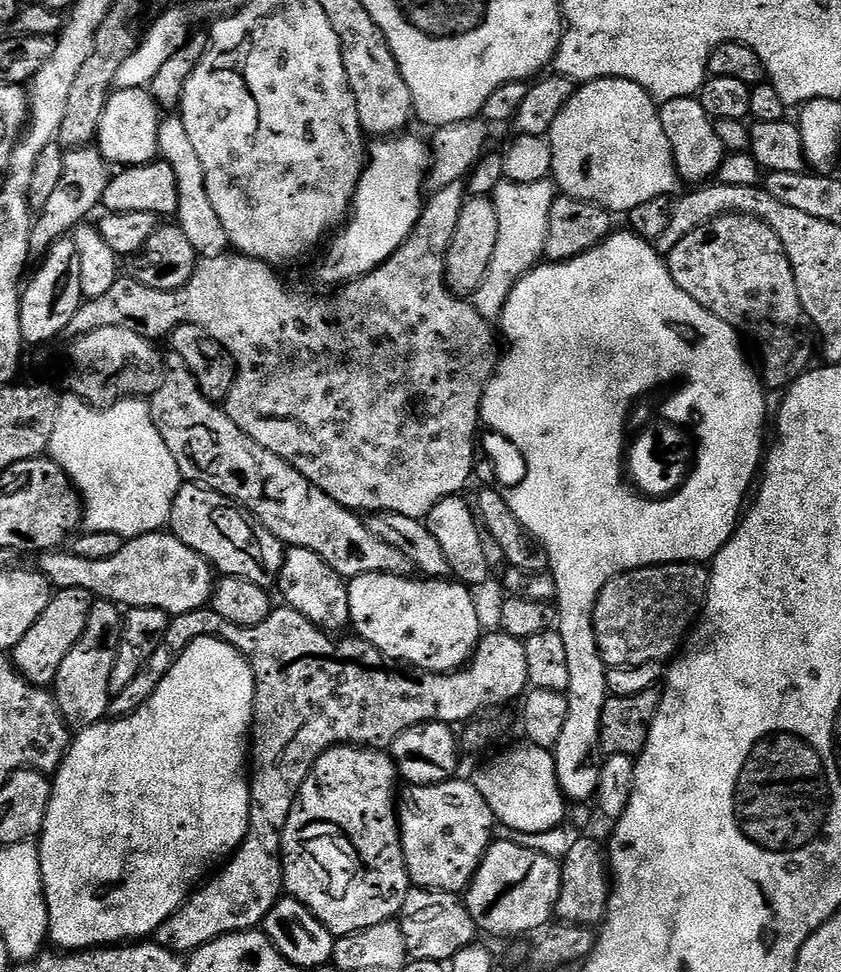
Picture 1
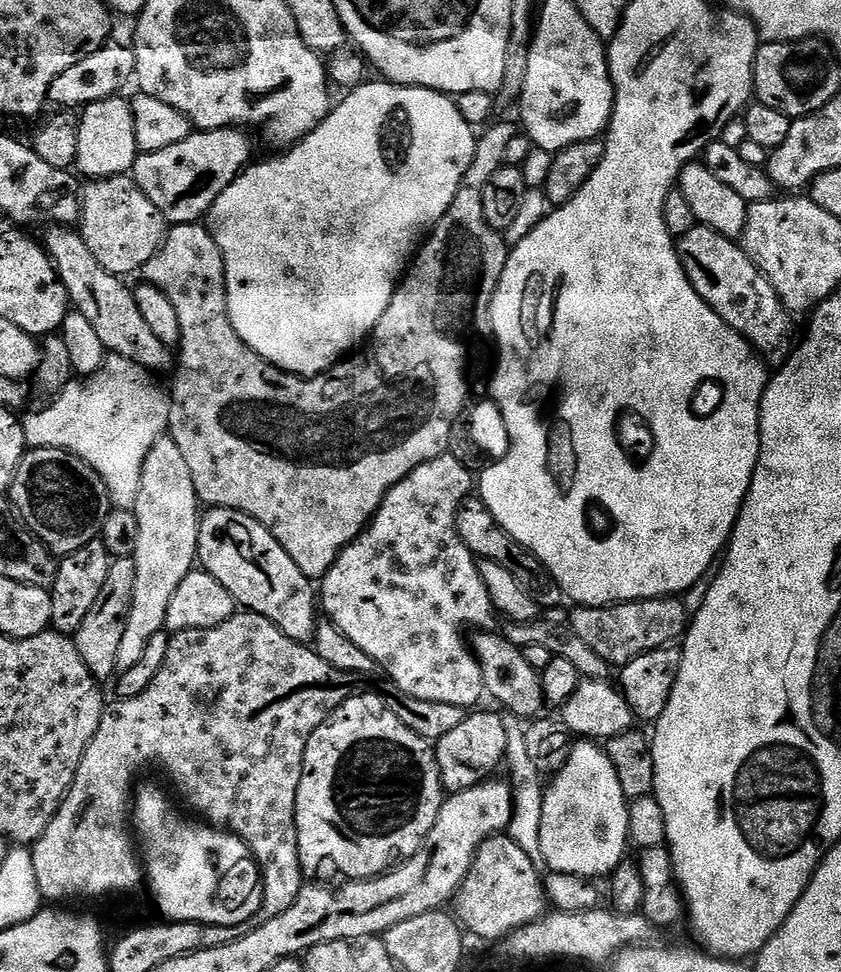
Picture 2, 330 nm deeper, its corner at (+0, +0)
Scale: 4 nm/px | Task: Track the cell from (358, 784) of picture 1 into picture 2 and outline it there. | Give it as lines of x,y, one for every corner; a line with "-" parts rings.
364,695
342,702
306,742
302,782
296,791
296,825
300,865
308,878
324,876
328,871
341,872
352,882
383,876
424,847
446,799
435,747
407,728
383,695

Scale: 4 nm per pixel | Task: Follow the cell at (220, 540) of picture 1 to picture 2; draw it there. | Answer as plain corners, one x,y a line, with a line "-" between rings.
209,507
199,517
199,527
196,552
199,567
218,578
241,609
270,618
286,638
308,644
316,634
318,592
313,581
294,566
294,558
282,550
274,534
254,518
229,508

